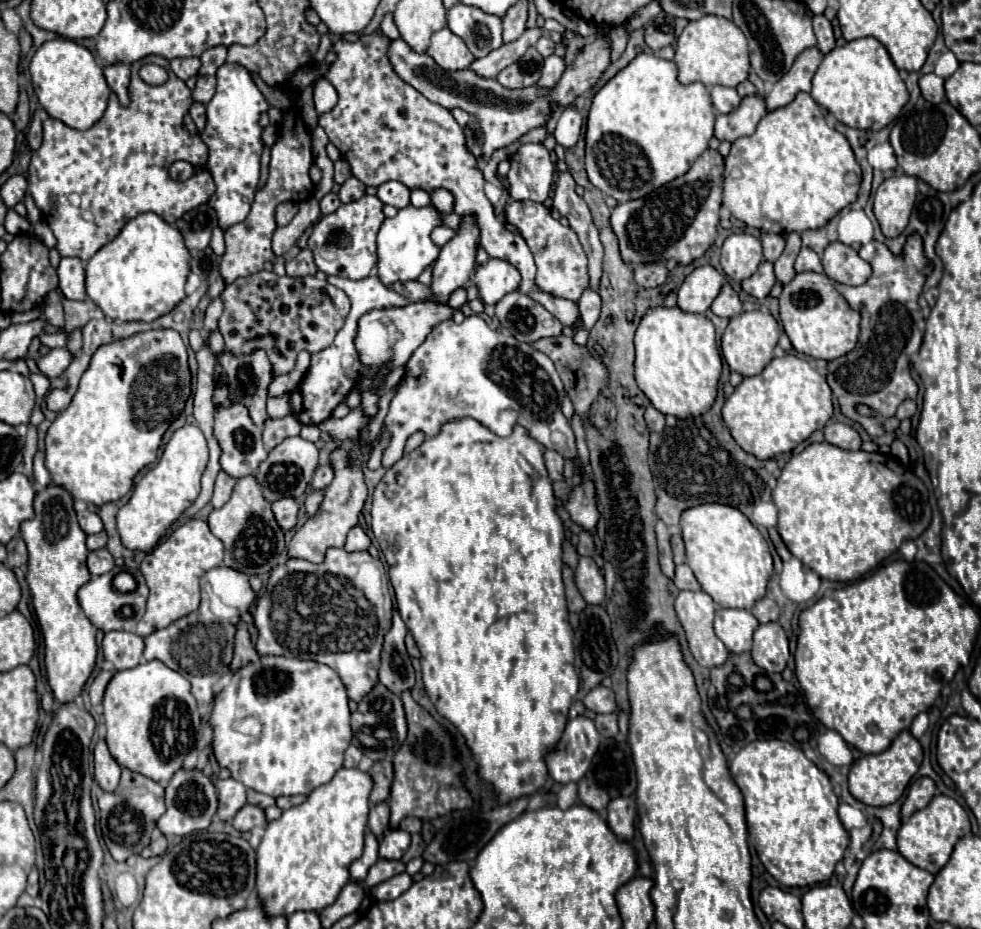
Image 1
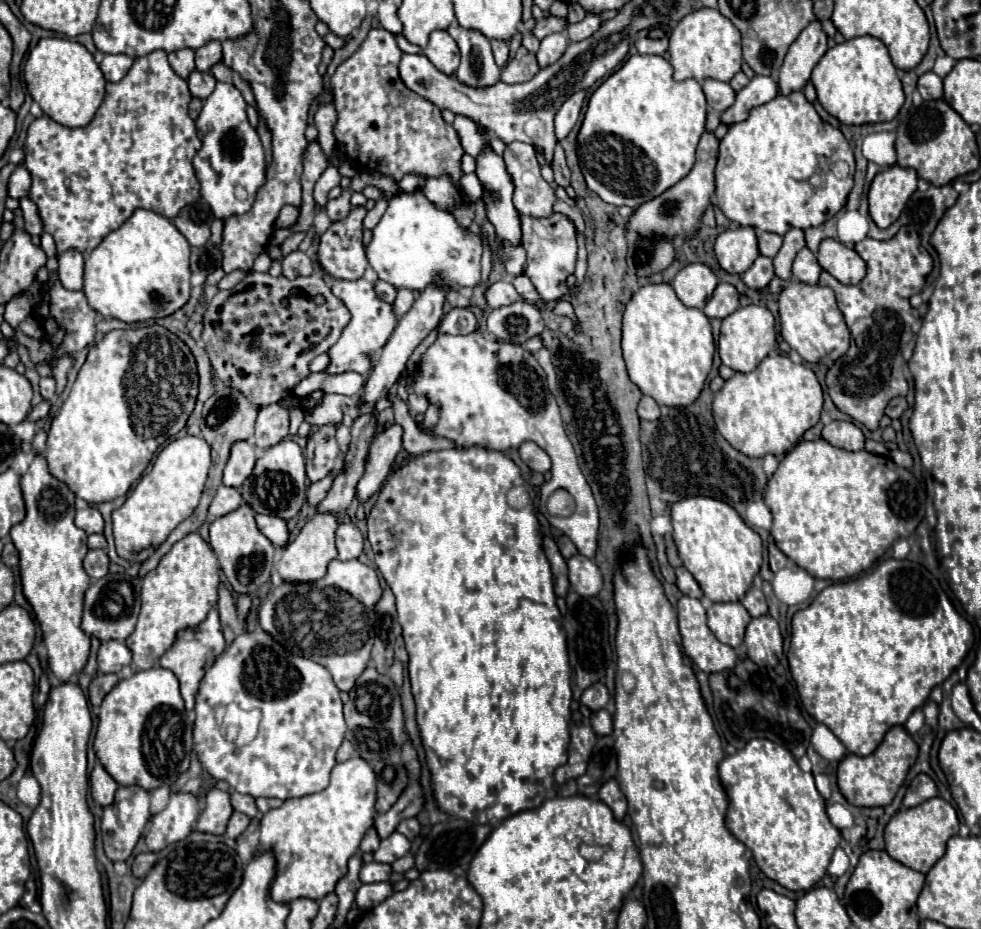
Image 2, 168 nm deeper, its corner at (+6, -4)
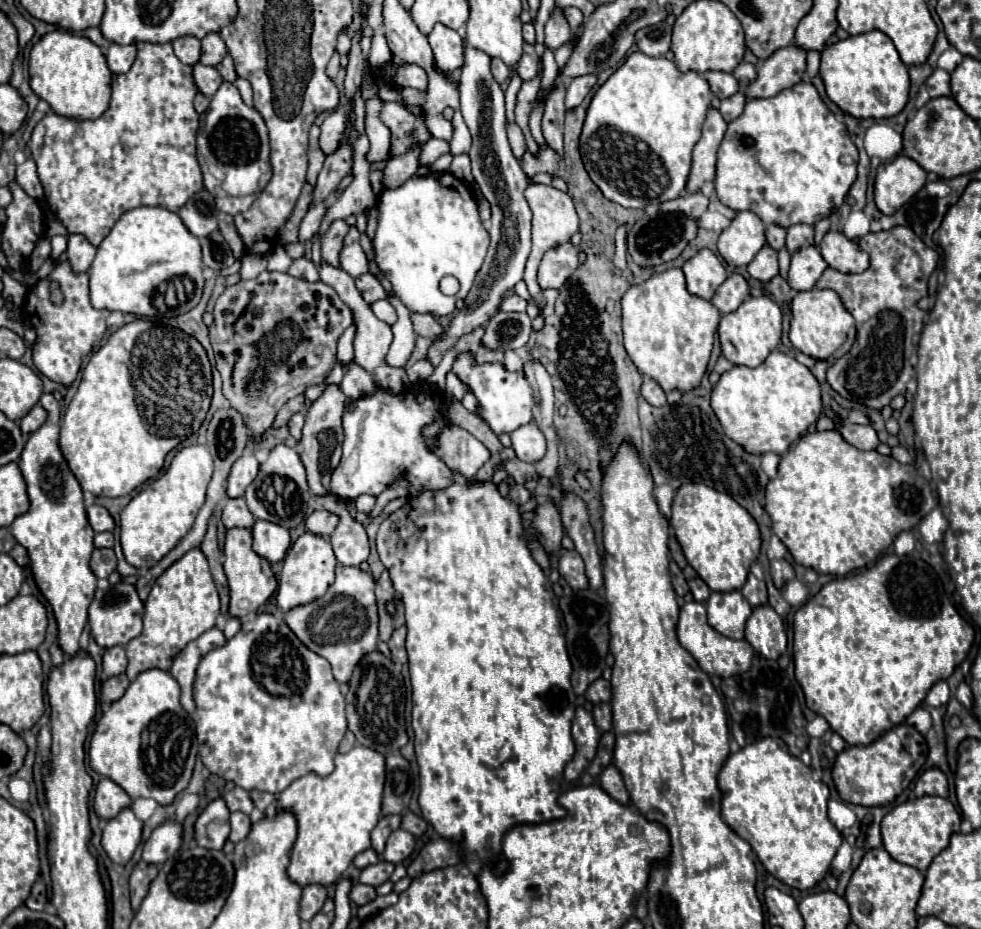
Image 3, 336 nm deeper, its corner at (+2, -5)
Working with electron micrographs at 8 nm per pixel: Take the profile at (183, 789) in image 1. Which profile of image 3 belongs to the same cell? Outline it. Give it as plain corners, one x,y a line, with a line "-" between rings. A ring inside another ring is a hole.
166,821
160,827
156,827
150,835
150,839
144,843
142,849
142,861
150,865
160,865
168,857
172,857
182,841
182,825
176,821

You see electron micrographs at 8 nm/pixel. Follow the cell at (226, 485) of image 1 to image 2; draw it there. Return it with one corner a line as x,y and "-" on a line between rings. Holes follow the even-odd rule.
220,486
214,500
212,500
212,504
210,504
210,508
208,508
208,512
214,518
218,518
218,516
224,516
224,514
236,510
240,504
242,504
242,496
240,496
240,492
236,488

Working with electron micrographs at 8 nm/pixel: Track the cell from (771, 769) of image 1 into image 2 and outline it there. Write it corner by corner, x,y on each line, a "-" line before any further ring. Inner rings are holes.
750,740
742,750
724,758
718,772
730,798
726,824
752,850
758,868
794,892
810,890
820,882
842,836
828,820
826,800
818,794
812,774
802,774
794,756
772,740

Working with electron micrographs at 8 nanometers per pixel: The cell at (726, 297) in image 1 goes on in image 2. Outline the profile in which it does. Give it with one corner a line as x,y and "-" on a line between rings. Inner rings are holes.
720,282
714,290
714,296
708,300
708,304
704,306
704,314
708,318
718,318
718,320
724,320
726,316
730,316
732,312
736,312
740,308
738,304
738,292
732,284
726,284
726,282

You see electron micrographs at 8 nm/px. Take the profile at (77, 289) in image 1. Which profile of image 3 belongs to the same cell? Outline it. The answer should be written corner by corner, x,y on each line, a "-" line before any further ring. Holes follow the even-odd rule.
80,233
76,235
68,235
68,251
66,251
72,267
76,273
84,273
88,271
88,267
94,261
96,255
96,247

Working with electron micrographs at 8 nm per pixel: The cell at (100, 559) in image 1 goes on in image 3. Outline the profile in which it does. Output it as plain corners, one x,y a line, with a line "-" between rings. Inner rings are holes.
94,549
90,569
98,579
106,579
116,569
116,555
112,549

